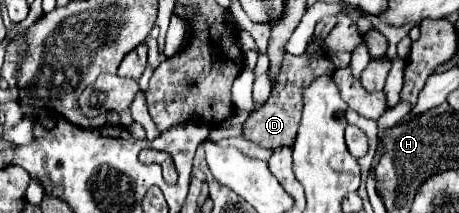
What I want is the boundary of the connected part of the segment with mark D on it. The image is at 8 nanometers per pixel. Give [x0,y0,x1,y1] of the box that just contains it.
[242,52,336,150]

